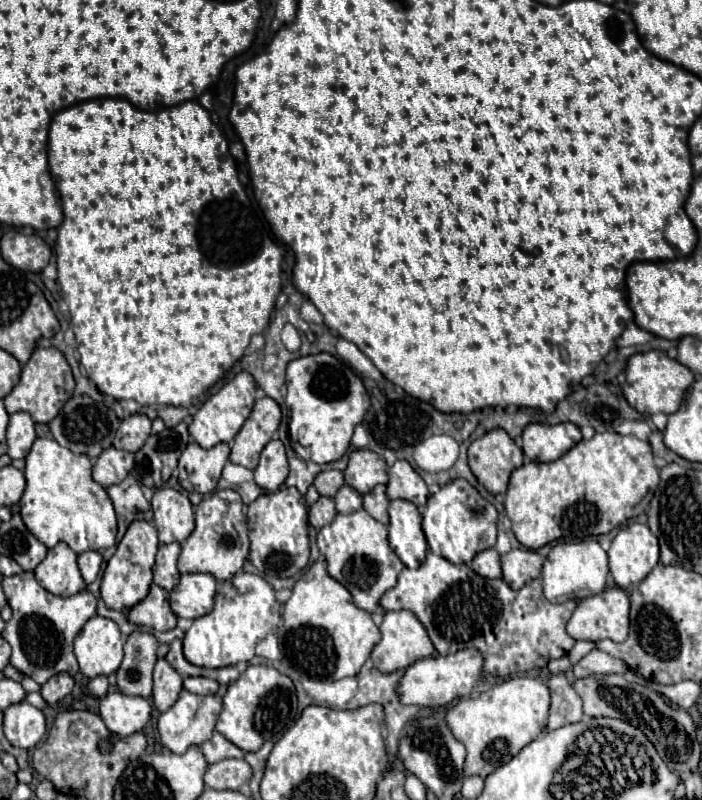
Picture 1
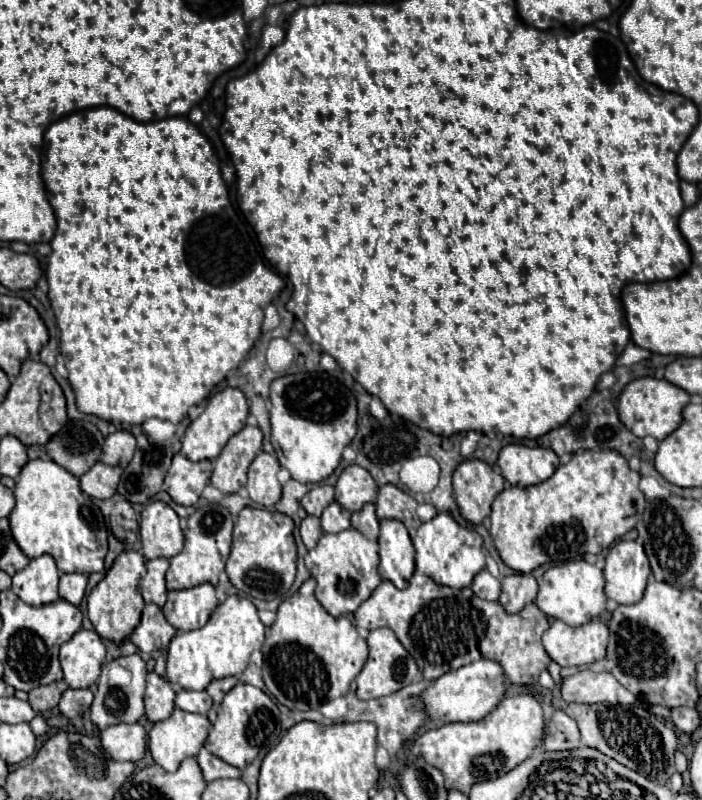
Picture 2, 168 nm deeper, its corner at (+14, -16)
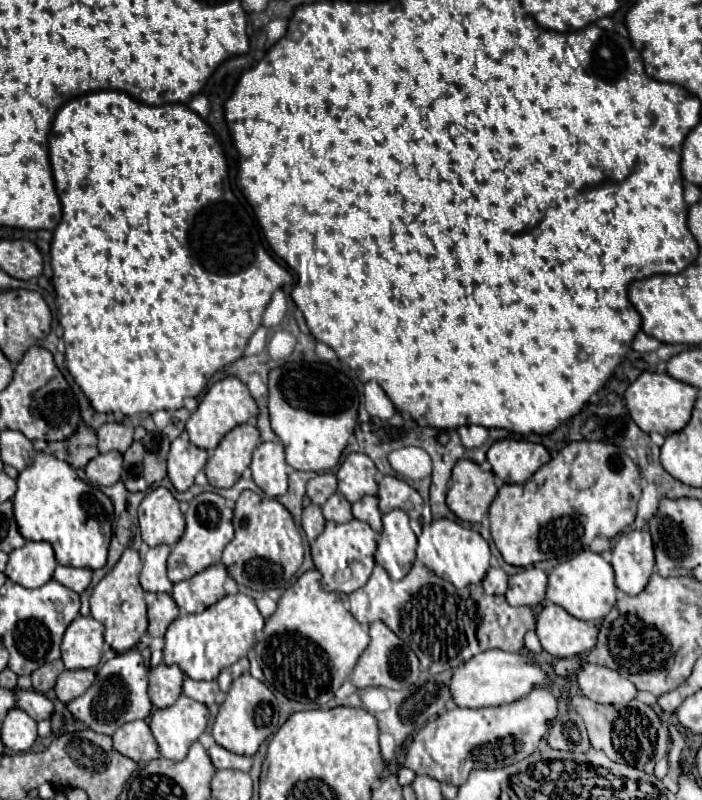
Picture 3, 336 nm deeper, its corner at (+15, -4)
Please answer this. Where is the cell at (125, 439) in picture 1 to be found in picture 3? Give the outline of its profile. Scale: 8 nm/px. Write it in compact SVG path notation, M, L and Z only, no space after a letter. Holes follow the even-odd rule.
M118 422L104 424L98 430L98 450L102 454L110 452L110 450L126 452L132 444L132 434L134 434L134 428L130 428L130 426L124 426Z

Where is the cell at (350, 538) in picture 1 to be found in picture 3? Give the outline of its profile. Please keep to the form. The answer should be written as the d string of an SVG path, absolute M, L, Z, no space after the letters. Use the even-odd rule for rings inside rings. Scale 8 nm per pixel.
M350 520L344 524L326 522L324 532L310 544L312 560L316 570L322 574L322 588L326 592L342 592L352 594L362 588L374 568L374 552L376 552L376 532L362 520Z

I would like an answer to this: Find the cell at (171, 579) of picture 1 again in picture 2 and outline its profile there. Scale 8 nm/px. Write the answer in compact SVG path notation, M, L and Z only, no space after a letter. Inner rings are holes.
M155 558L147 560L147 576L141 582L141 596L145 602L153 602L157 606L163 606L167 600L167 588L165 588L165 572L169 568L167 558Z

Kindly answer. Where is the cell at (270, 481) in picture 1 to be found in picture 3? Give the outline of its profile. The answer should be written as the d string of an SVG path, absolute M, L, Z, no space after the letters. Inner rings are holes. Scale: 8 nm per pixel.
M262 442L252 456L252 478L266 496L282 496L288 488L288 472L284 460L284 446L280 442Z

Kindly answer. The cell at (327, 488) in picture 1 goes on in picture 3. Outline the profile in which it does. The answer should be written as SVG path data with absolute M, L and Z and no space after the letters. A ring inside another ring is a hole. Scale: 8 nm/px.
M324 472L324 474L316 474L308 480L306 484L306 494L312 500L312 504L322 506L328 496L332 496L336 492L336 476L332 472Z

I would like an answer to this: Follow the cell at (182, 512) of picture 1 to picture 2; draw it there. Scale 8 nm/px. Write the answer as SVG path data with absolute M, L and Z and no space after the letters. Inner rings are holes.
M151 502L141 512L141 544L143 556L153 558L173 558L183 548L183 530L179 526L179 516L165 502Z

